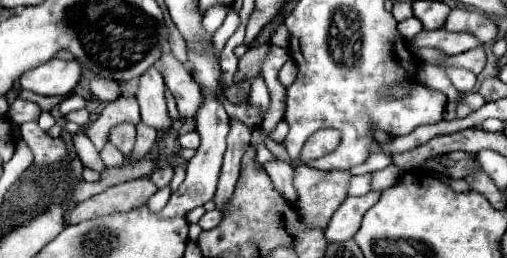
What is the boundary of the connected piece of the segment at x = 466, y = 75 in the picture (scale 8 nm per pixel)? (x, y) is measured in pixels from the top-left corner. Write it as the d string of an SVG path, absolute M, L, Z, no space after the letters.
M443 66L443 68L445 68L445 72L447 72L451 84L453 84L459 92L471 92L471 90L473 90L473 86L475 86L475 82L477 82L477 78L475 78L473 72L469 72L469 70L465 70L465 68L453 68L453 66Z

